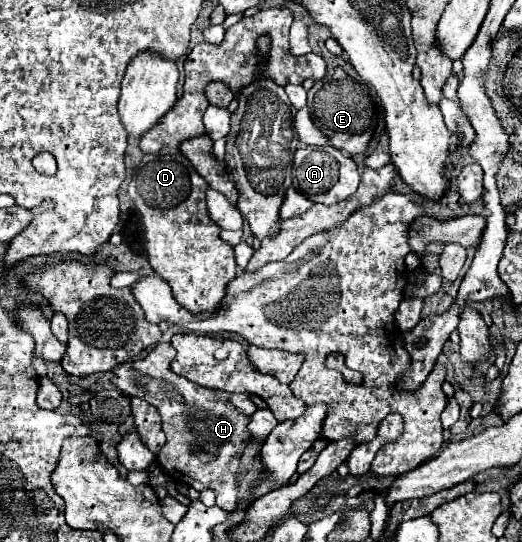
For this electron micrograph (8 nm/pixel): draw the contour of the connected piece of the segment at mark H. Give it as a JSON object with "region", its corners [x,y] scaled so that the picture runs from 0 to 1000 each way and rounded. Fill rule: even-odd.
{"region":[[[305,631],[274,664],[228,672],[216,683],[216,708],[247,731],[282,738],[308,764],[308,790],[320,804],[320,815],[305,834],[305,856],[316,875],[331,889],[366,897],[377,908],[404,900],[416,915],[416,934],[435,945],[450,945],[458,941],[462,923],[454,904],[454,871],[466,830],[481,808],[473,793],[481,768],[458,760],[443,742],[427,745],[423,738],[412,738],[412,720],[389,716],[351,694],[339,694],[328,683],[331,661],[335,642],[324,631]],[[366,827],[389,827],[389,834],[404,834],[412,849],[404,856],[389,856],[381,845],[374,845]]]}

